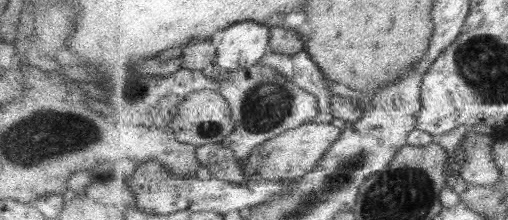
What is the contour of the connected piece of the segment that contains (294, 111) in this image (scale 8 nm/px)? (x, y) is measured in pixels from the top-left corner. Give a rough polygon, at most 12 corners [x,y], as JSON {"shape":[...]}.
{"shape":[[275,67],[231,71],[218,91],[243,168],[257,145],[313,123],[317,97]]}

